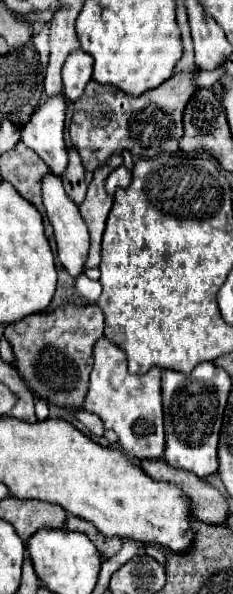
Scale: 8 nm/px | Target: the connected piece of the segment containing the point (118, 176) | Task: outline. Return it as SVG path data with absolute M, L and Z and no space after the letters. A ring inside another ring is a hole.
M120 165L116 171L112 171L110 175L108 175L108 179L106 179L106 191L108 191L108 195L112 195L114 191L116 191L116 187L128 187L130 185L130 179L132 179L132 175L130 175L130 171L124 167L124 165Z

